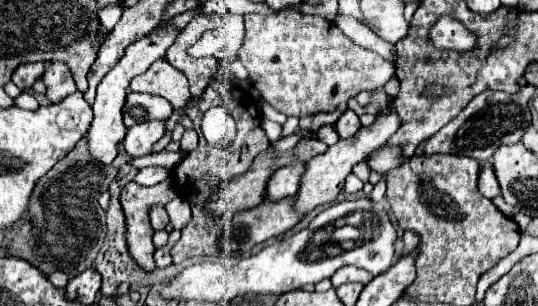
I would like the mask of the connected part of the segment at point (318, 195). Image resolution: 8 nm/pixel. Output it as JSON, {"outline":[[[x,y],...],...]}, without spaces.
{"outline":[[[391,110],[387,114],[379,114],[371,126],[361,128],[355,136],[351,136],[347,140],[341,138],[335,146],[329,146],[327,152],[311,158],[307,162],[307,170],[301,176],[301,188],[297,192],[299,198],[297,198],[295,208],[301,212],[311,212],[315,206],[335,200],[339,190],[345,184],[345,178],[351,174],[353,166],[359,162],[365,162],[375,150],[379,150],[399,130],[399,126],[401,126],[401,118],[399,118],[399,114],[395,114],[395,110]]]}

